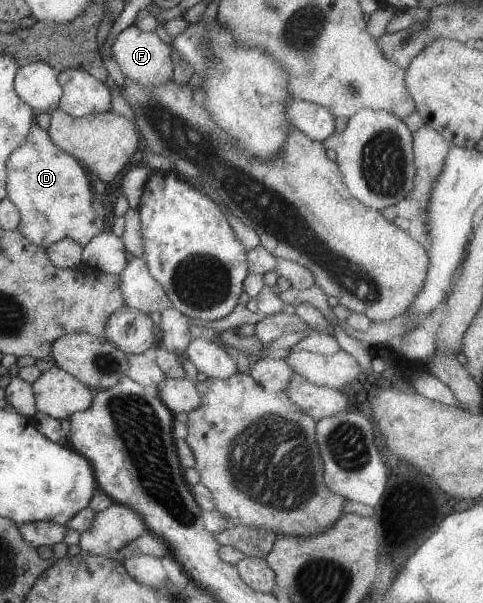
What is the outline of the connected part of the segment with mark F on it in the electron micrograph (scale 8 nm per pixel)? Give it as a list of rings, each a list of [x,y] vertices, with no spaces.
[[[130,25],[114,38],[111,51],[111,58],[118,64],[122,74],[144,88],[160,86],[164,82],[168,82],[173,76],[170,46],[162,42],[156,32],[144,32],[138,30],[135,25]]]

